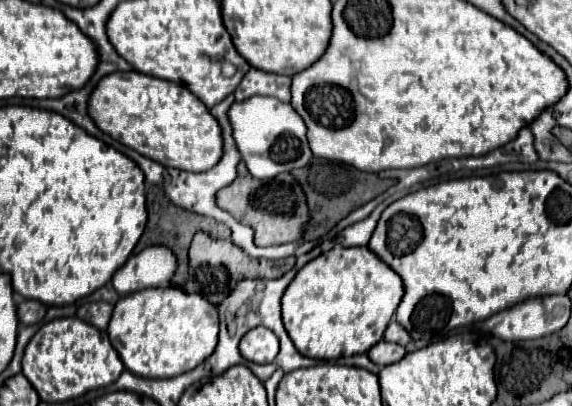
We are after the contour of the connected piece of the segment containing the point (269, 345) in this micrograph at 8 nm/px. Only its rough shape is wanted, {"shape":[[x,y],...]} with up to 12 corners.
{"shape":[[257,326],[241,338],[241,356],[269,364],[279,354],[279,340]]}

